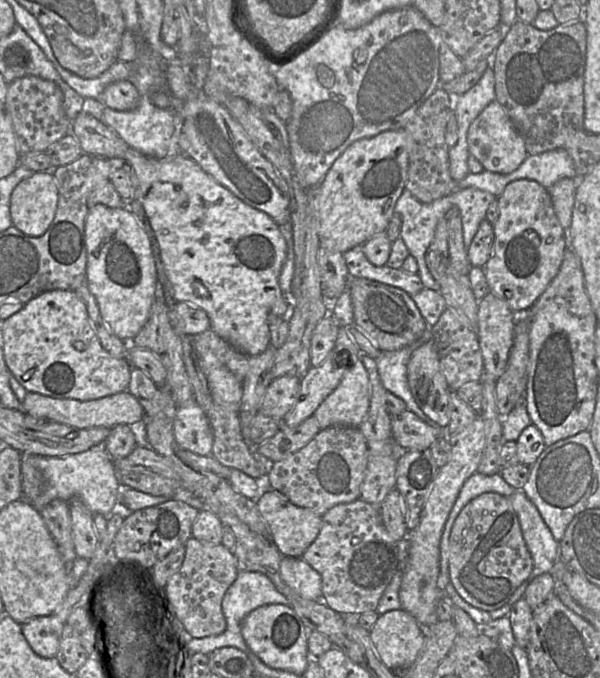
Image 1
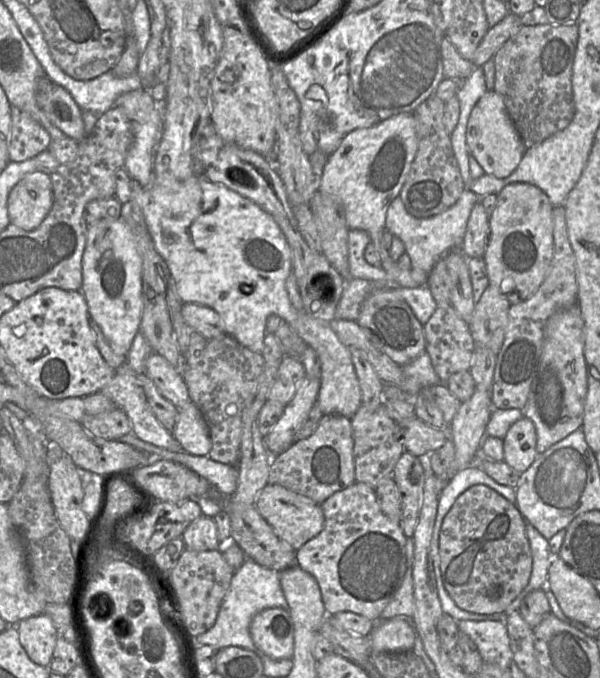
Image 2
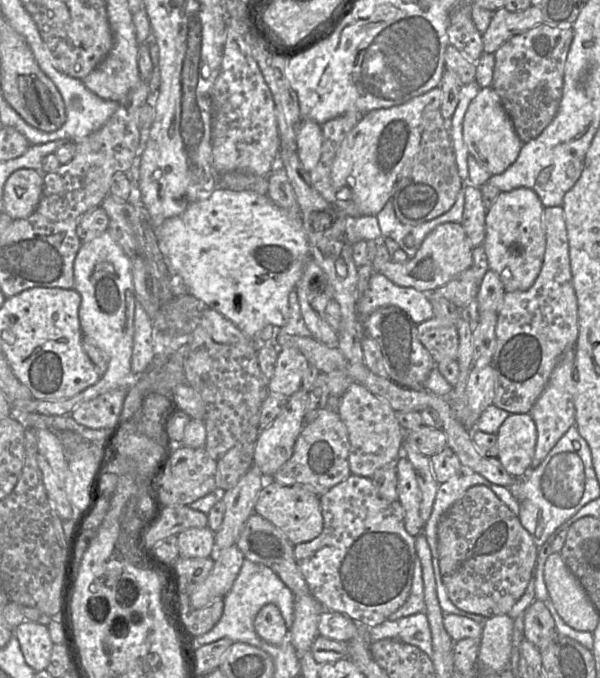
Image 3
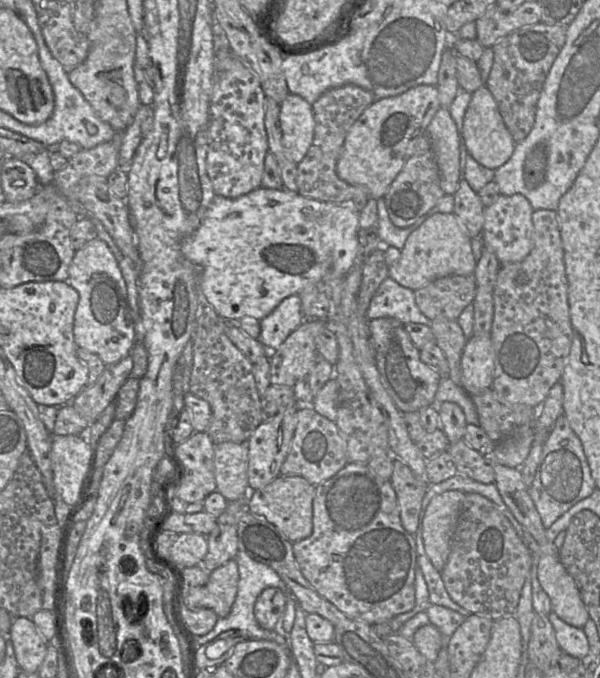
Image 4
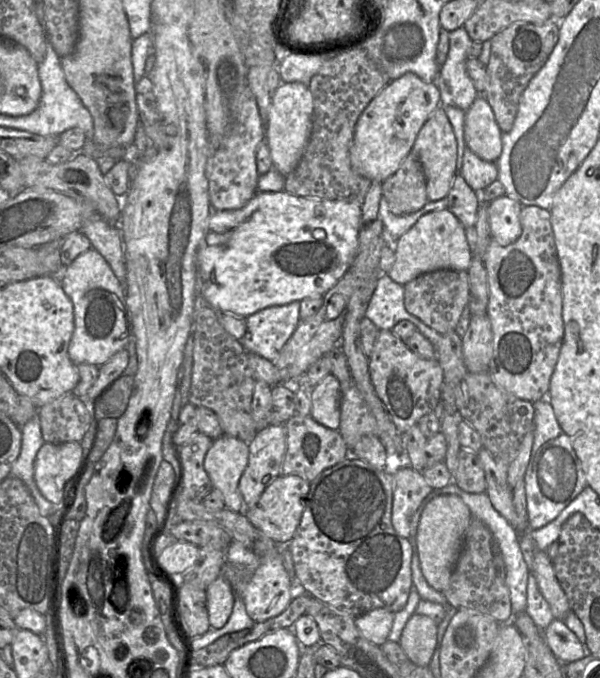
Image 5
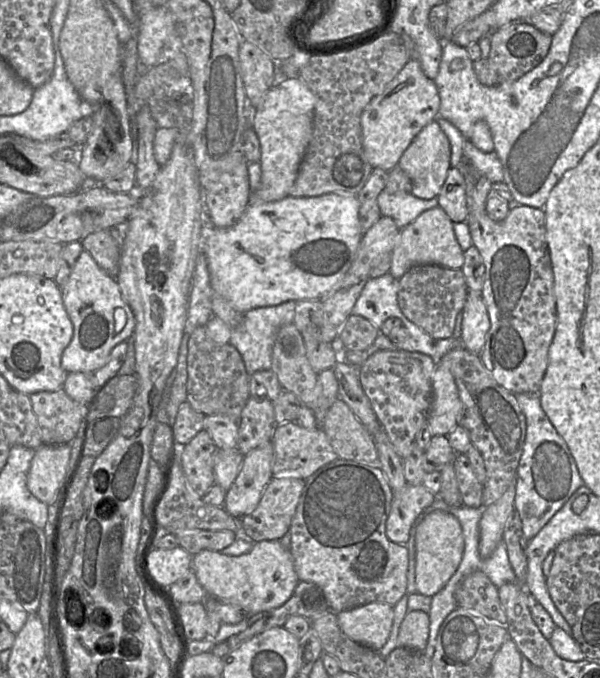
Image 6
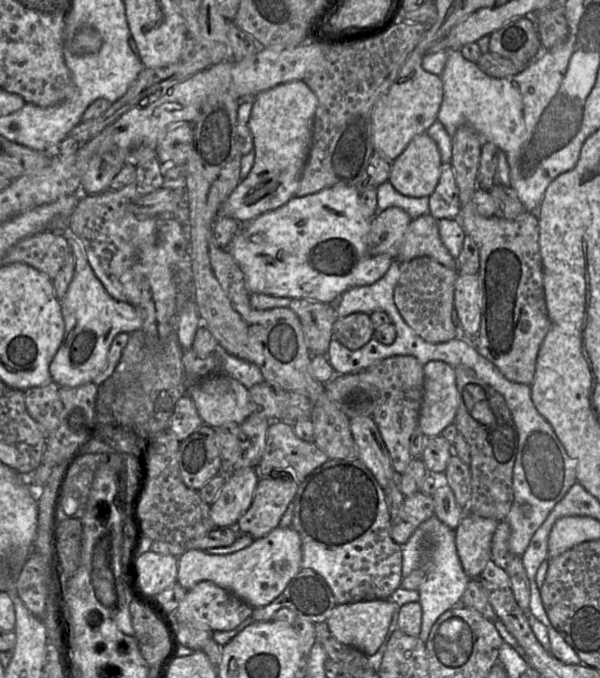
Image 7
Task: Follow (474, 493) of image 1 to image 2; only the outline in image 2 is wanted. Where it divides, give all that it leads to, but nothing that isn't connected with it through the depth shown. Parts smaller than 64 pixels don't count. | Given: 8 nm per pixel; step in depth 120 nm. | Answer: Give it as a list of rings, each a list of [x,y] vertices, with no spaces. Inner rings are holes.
[[[470,465],[456,473],[443,486],[439,499],[436,520],[431,539],[431,555],[435,555],[436,542],[439,534],[440,523],[452,508],[456,499],[468,488],[474,485],[486,485],[505,497],[517,507],[516,489],[497,483],[478,465]]]

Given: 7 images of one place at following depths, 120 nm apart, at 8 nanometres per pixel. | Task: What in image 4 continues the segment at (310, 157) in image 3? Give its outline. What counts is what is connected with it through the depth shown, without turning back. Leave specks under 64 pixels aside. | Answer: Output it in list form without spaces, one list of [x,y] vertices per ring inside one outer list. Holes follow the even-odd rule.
[[[289,94],[280,104],[282,144],[298,164],[309,150],[315,130],[313,107],[299,95]]]

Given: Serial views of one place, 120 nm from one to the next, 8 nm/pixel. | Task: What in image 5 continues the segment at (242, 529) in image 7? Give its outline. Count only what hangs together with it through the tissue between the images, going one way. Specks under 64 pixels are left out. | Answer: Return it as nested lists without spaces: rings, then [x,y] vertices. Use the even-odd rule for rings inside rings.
[[[298,475],[277,477],[261,494],[258,501],[247,506],[245,515],[251,524],[279,545],[287,545],[292,540],[300,523],[310,482]]]

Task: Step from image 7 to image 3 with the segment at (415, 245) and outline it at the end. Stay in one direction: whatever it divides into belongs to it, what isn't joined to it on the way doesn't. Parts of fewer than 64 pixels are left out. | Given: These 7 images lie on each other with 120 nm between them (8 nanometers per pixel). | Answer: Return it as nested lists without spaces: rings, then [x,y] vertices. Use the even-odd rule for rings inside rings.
[[[447,222],[438,225],[425,237],[413,258],[403,263],[390,260],[383,265],[380,273],[398,286],[431,293],[472,267],[472,250],[473,246],[461,224]]]

